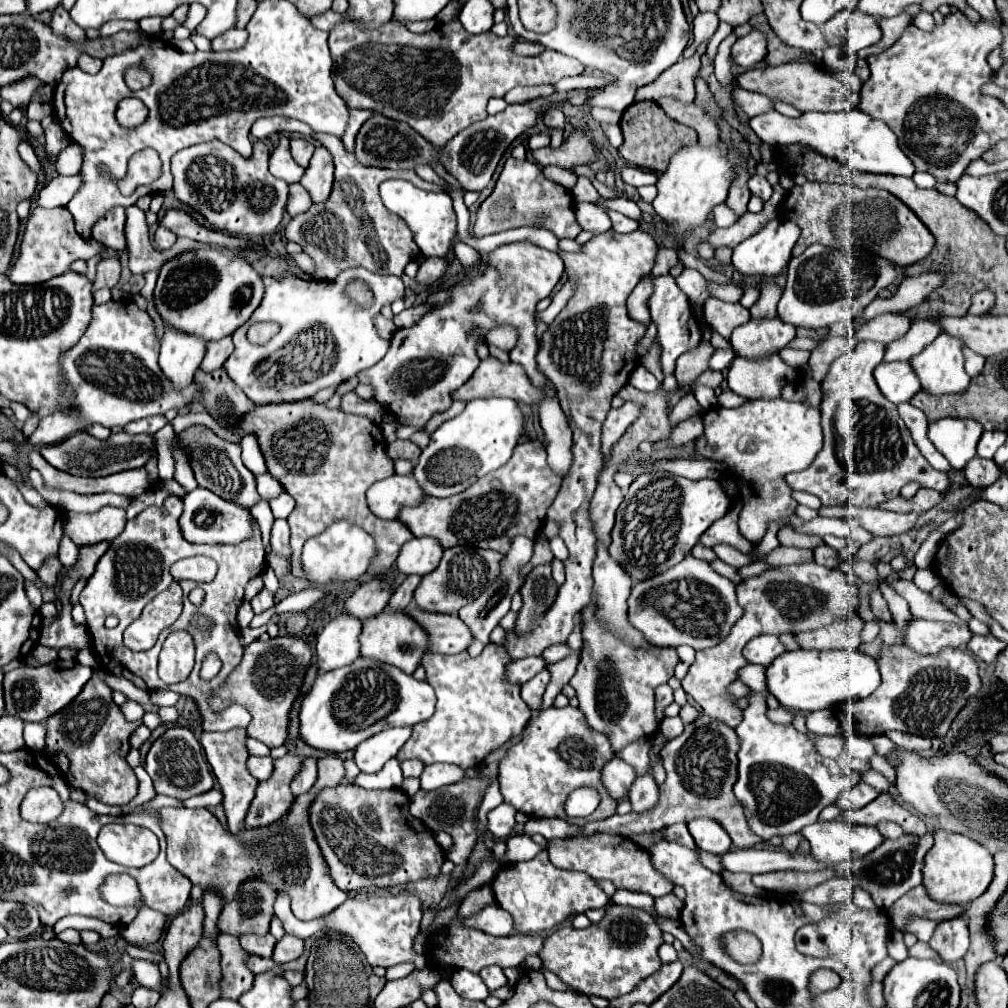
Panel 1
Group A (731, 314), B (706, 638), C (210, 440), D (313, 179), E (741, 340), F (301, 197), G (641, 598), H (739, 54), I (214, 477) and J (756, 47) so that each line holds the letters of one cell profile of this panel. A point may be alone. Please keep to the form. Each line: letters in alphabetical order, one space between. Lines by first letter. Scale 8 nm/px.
A
B G
C I
D
E
F
H J

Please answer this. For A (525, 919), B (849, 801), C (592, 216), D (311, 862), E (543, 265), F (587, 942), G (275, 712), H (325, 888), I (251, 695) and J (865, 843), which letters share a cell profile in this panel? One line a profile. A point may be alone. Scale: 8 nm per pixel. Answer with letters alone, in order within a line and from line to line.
A
B
C
D H
E
F
G I
J

